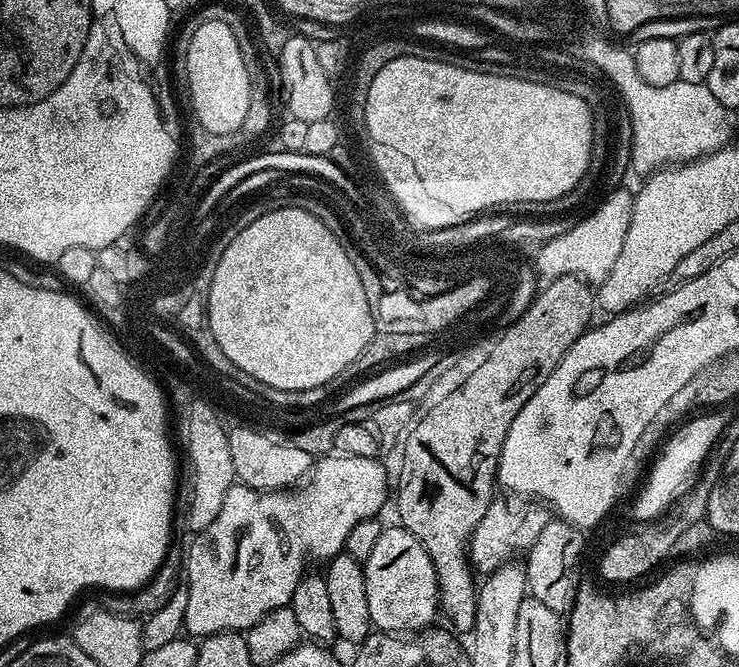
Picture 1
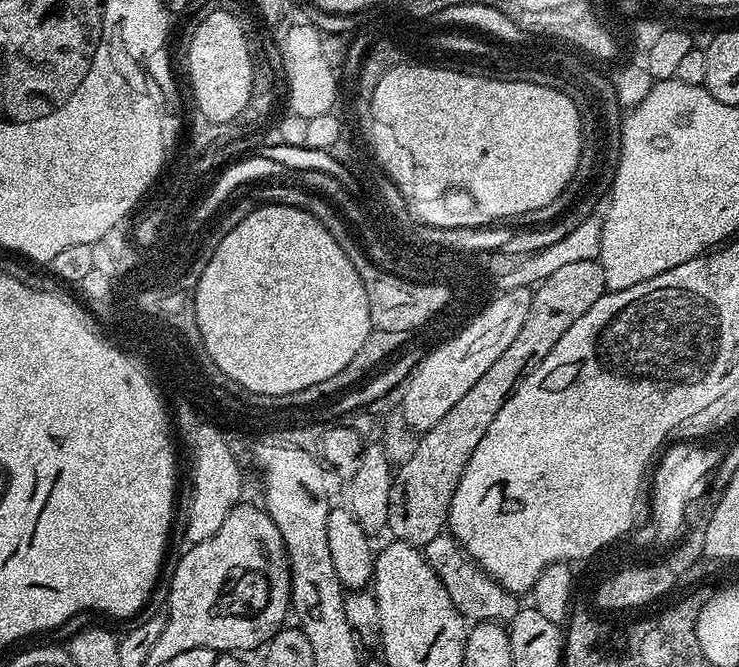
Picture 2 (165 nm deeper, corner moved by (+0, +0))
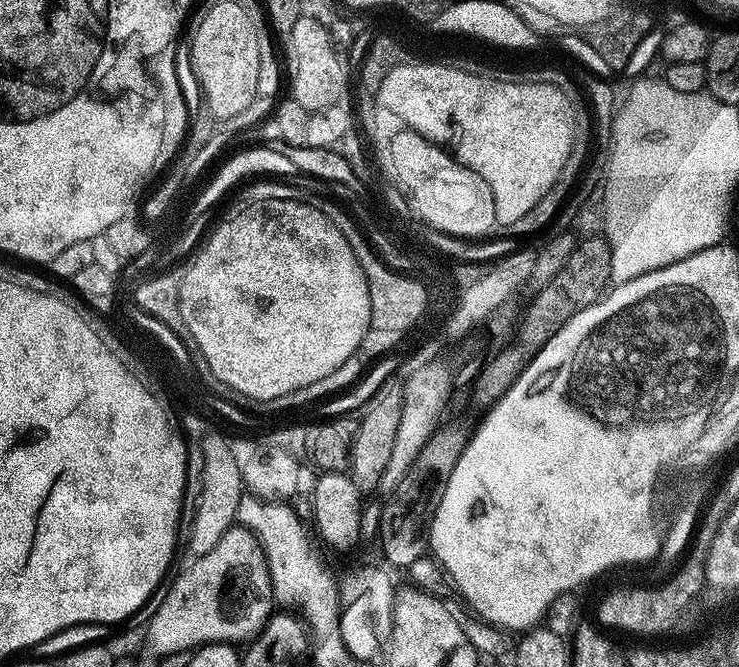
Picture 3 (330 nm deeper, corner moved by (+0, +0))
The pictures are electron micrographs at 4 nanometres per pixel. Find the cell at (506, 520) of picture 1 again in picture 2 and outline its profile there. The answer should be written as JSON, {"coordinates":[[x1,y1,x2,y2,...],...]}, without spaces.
{"coordinates":[[451,533,435,536,422,548,428,565,439,576,439,580,450,594,450,600,467,621,475,623,510,622,522,606,521,599,512,592,504,591,495,579,476,563,457,543]]}

